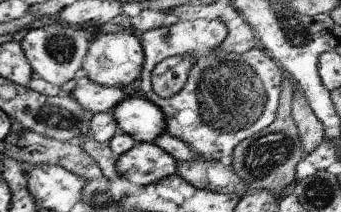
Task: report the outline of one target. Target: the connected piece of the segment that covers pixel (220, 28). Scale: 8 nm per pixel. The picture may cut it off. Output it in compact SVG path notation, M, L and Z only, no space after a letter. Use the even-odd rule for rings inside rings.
M205 18L179 20L171 26L161 26L139 34L144 64L135 88L145 93L145 97L161 109L166 132L184 141L207 165L218 163L221 157L229 157L241 140L255 136L273 123L279 107L282 78L285 75L278 63L259 44L242 54L219 52L218 45L222 44L227 34L227 26L222 21ZM171 56L197 56L198 60L190 69L184 88L177 95L163 99L153 91L151 76L153 68L161 60Z

